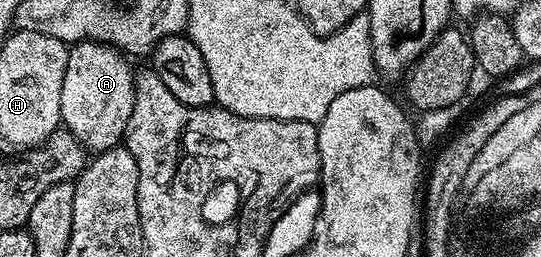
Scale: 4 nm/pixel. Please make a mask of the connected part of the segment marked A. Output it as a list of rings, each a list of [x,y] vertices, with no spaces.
[[[98,41],[77,43],[69,50],[61,84],[61,123],[88,152],[108,151],[124,142],[135,96],[135,71],[126,61],[116,48]]]

